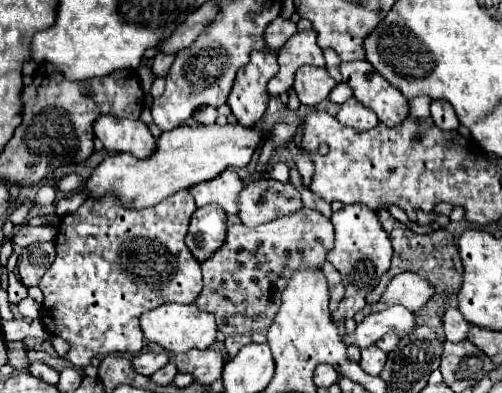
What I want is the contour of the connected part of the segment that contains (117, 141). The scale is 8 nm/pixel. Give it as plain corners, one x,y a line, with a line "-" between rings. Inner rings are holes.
101,116
93,124
93,130
111,152
129,152
137,158
149,158
157,148
157,140
143,120

